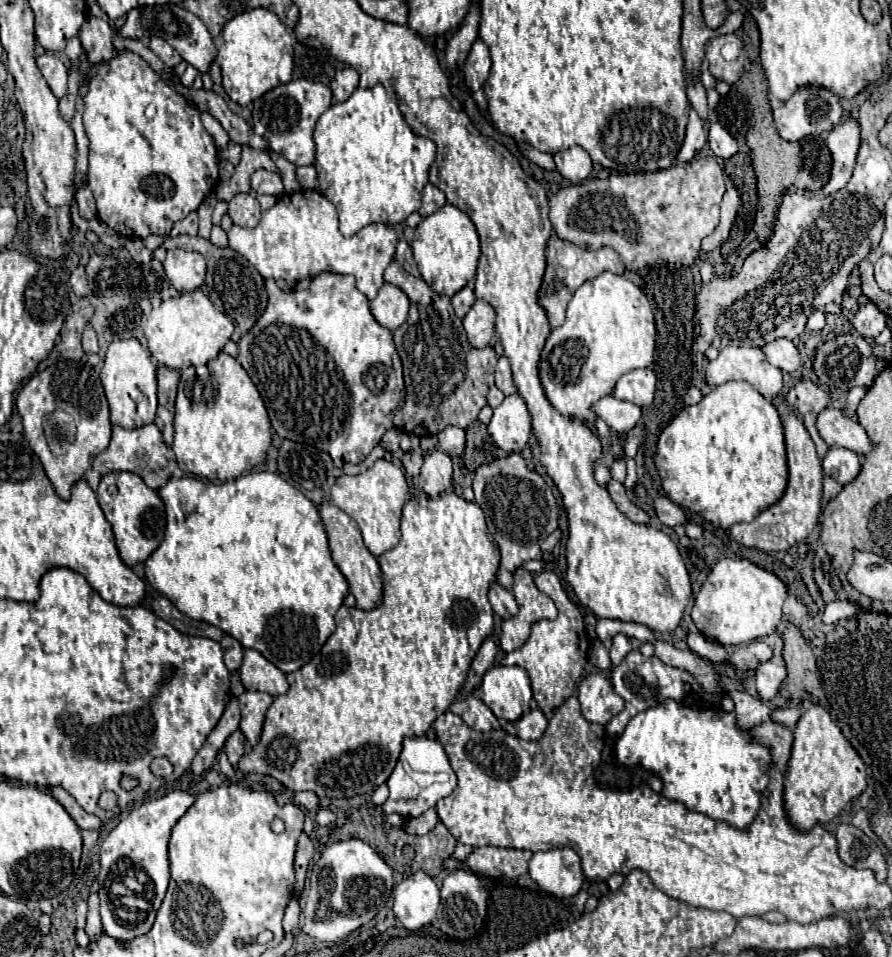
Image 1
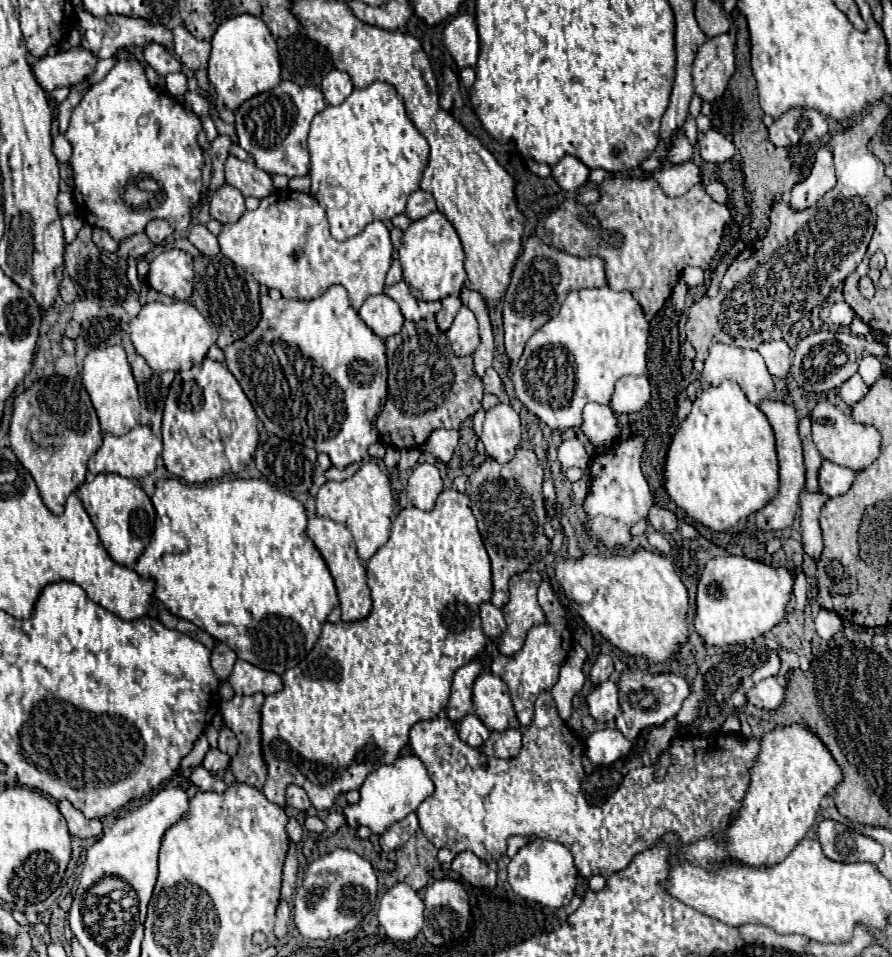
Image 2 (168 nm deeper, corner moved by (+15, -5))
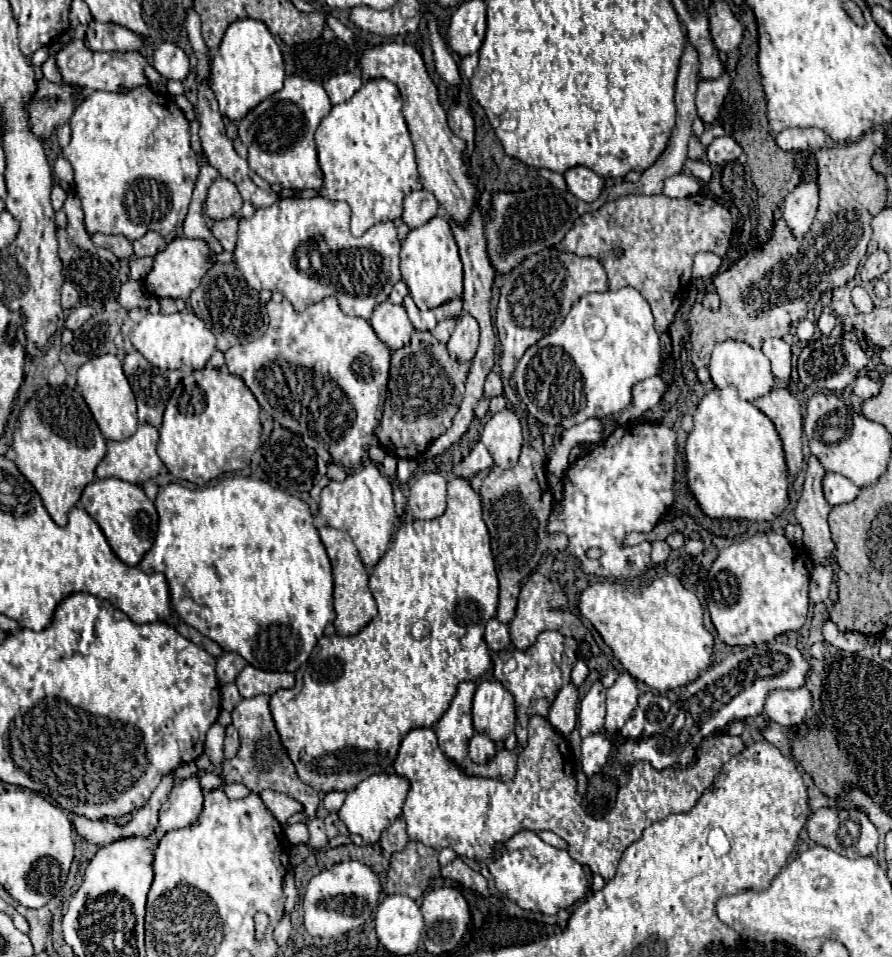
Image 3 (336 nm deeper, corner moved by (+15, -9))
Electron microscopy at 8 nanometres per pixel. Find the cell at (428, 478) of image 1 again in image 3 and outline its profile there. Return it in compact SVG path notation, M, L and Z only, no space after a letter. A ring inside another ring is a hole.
M440 473L420 475L408 497L408 513L414 519L436 519L446 511L446 479Z

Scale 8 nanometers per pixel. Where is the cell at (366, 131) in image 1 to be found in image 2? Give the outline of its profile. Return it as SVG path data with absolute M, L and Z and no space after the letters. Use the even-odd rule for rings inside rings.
M388 83L354 89L338 107L328 105L310 125L312 197L324 207L330 233L346 241L372 221L390 221L404 213L406 199L420 187L430 147L406 115L402 99Z

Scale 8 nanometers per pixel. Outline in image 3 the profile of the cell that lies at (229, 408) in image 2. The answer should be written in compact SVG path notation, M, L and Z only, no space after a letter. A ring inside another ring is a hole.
M204 367L202 371L194 371L194 379L204 393L204 405L190 405L190 393L184 383L174 389L160 427L158 455L176 479L202 487L224 473L248 467L252 453L260 447L262 423L256 397L226 367Z

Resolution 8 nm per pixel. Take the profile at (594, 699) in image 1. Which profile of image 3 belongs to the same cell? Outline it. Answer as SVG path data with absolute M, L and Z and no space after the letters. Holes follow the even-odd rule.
M622 673L618 675L616 683L606 691L606 731L616 733L622 729L622 725L632 717L636 705L638 705L638 685L636 681L628 675Z

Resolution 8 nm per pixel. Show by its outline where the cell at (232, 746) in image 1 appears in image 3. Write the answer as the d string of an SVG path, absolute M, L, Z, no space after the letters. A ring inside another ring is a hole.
M234 725L226 727L226 739L224 739L224 759L232 759L238 753L240 741L238 741L238 731Z

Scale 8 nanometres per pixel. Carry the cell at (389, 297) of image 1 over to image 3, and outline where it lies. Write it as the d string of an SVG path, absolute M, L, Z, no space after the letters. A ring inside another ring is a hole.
M384 301L374 309L374 313L370 317L370 325L376 331L378 339L382 343L386 343L392 351L408 345L410 337L414 333L414 327L412 327L404 307L394 305L390 301Z

